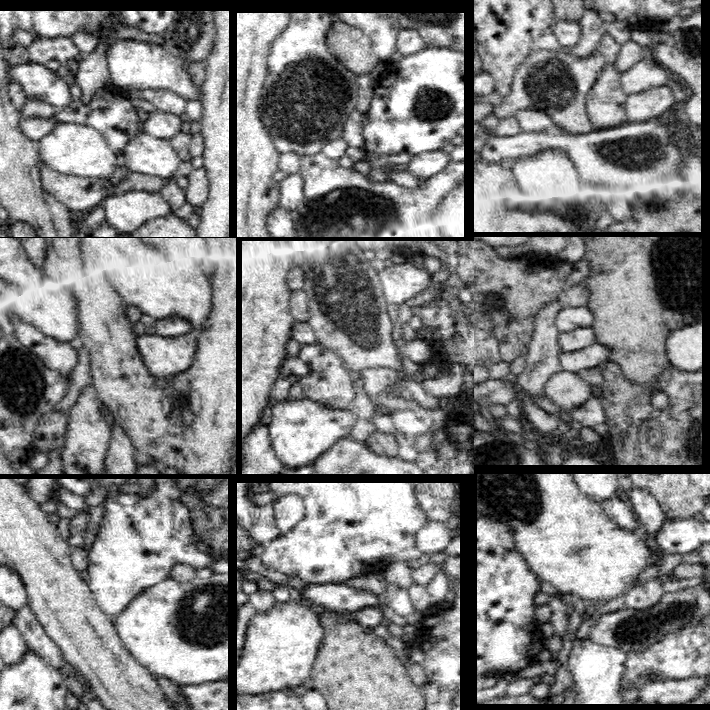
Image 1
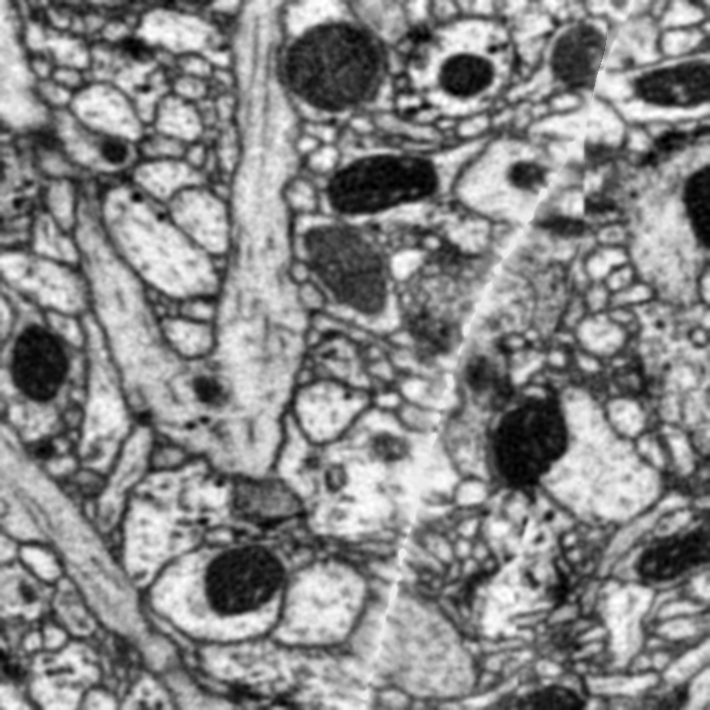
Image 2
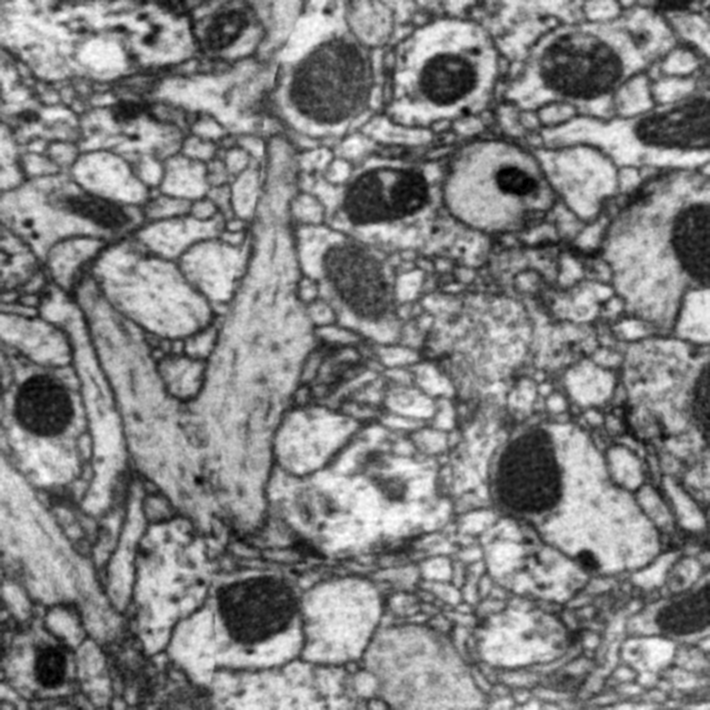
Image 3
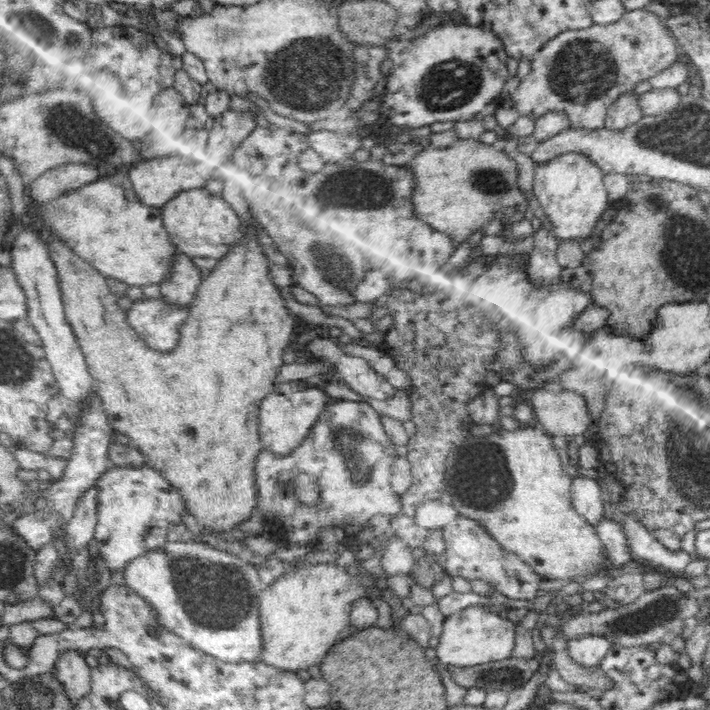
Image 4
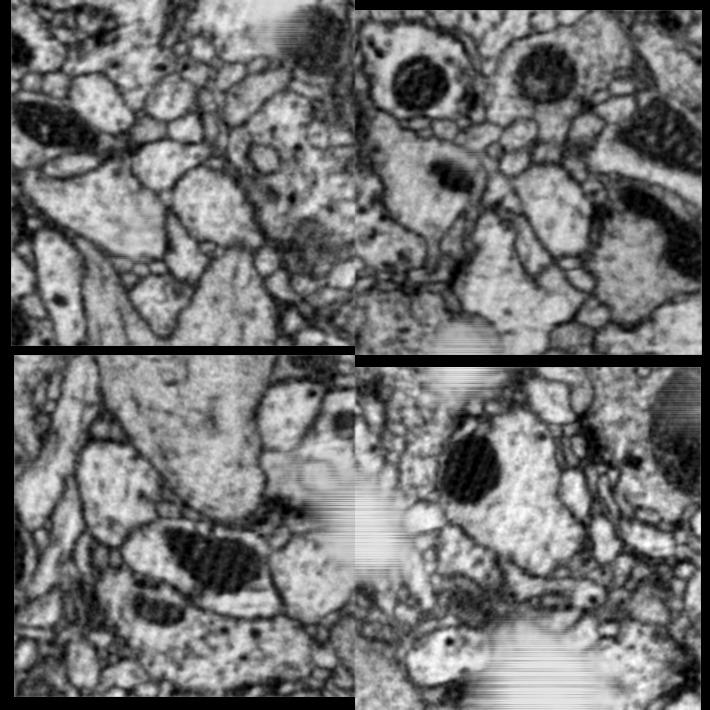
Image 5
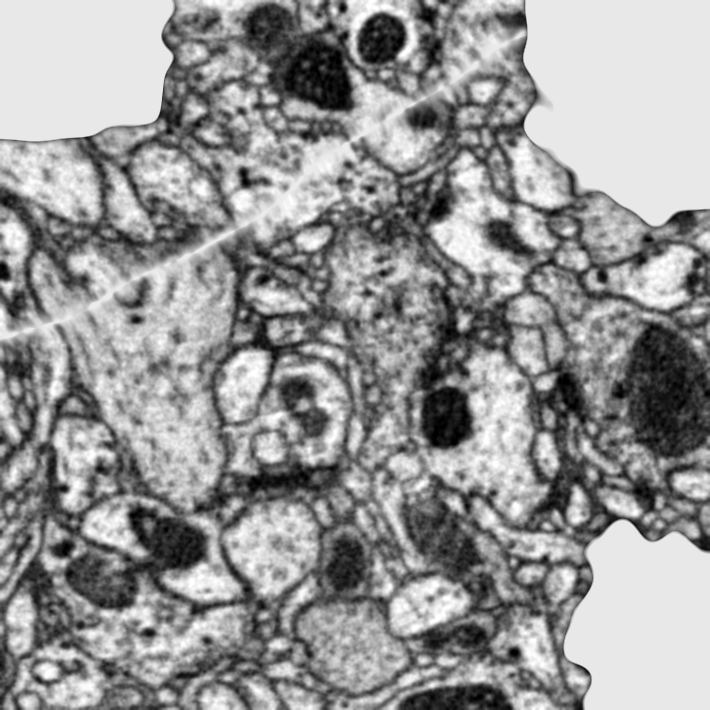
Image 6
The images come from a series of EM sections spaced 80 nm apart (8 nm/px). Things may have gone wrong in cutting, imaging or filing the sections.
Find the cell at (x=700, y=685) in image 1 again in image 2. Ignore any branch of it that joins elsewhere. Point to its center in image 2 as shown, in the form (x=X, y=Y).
(x=701, y=626)

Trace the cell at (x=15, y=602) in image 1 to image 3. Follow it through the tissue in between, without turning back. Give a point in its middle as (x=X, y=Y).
(x=66, y=622)

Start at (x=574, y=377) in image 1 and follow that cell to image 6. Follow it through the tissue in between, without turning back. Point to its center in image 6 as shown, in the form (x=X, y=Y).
(x=527, y=348)

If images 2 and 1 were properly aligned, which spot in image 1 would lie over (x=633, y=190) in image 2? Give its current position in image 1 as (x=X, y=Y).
(x=600, y=247)

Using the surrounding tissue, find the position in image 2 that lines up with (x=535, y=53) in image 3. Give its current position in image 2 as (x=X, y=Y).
(x=543, y=48)

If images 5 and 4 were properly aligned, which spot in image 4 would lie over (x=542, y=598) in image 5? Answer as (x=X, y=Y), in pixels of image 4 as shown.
(x=557, y=599)

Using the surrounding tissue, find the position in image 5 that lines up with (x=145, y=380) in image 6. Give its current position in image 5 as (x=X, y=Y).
(x=177, y=409)

